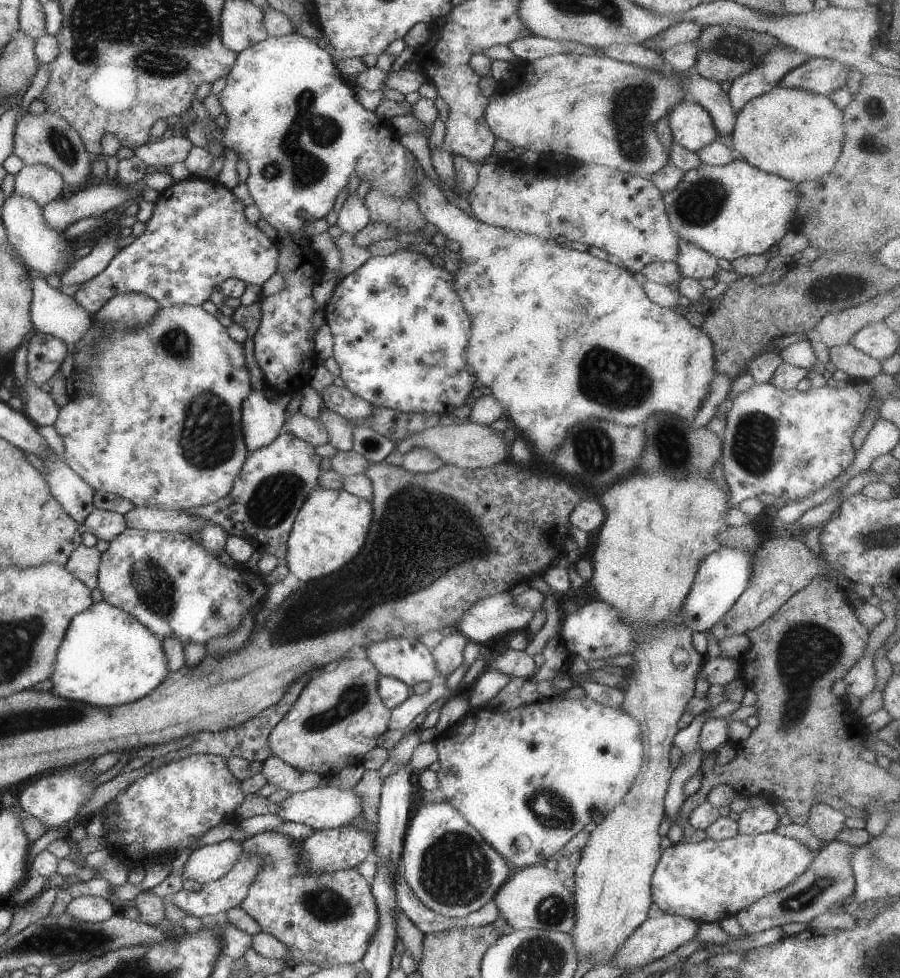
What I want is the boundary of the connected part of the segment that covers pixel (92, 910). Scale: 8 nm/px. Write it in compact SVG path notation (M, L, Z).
M80 896L66 906L65 911L74 921L98 923L111 918L116 912L113 904L101 897Z

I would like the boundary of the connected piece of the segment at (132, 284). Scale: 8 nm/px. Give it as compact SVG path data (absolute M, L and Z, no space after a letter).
M189 176L173 184L155 202L151 219L146 222L146 231L130 246L120 249L103 272L80 285L74 301L91 316L97 314L115 295L134 292L153 297L162 307L173 305L201 306L213 298L214 288L234 278L247 285L263 286L278 269L279 250L256 224L246 219L243 203L232 191L215 179Z

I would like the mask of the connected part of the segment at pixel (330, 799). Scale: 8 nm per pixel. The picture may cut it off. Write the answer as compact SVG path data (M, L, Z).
M330 786L315 787L306 791L290 793L286 800L278 804L280 812L276 814L283 821L302 823L318 831L321 829L339 829L362 813L360 798L353 789L339 790Z

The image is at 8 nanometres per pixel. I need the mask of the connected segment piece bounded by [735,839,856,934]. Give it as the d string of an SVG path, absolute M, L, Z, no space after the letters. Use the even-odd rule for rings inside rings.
M837 839L830 841L816 854L810 867L795 882L740 910L735 915L738 924L747 934L761 933L767 929L791 923L808 924L833 904L838 906L848 903L855 890L855 879L851 866L855 850L853 845L839 842Z

